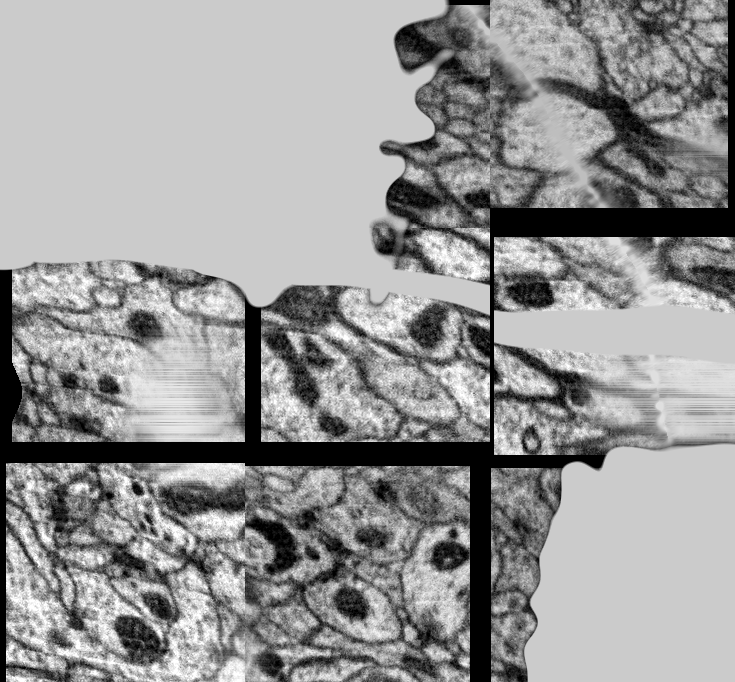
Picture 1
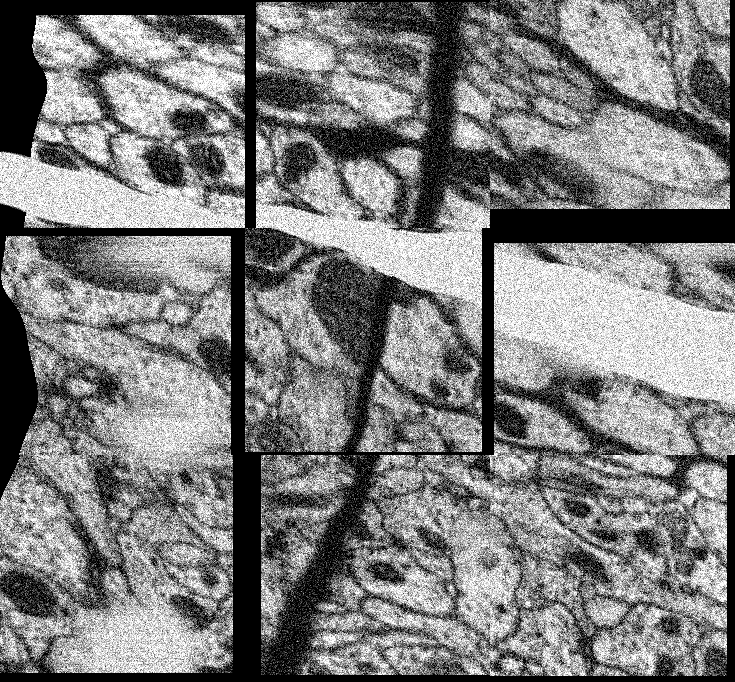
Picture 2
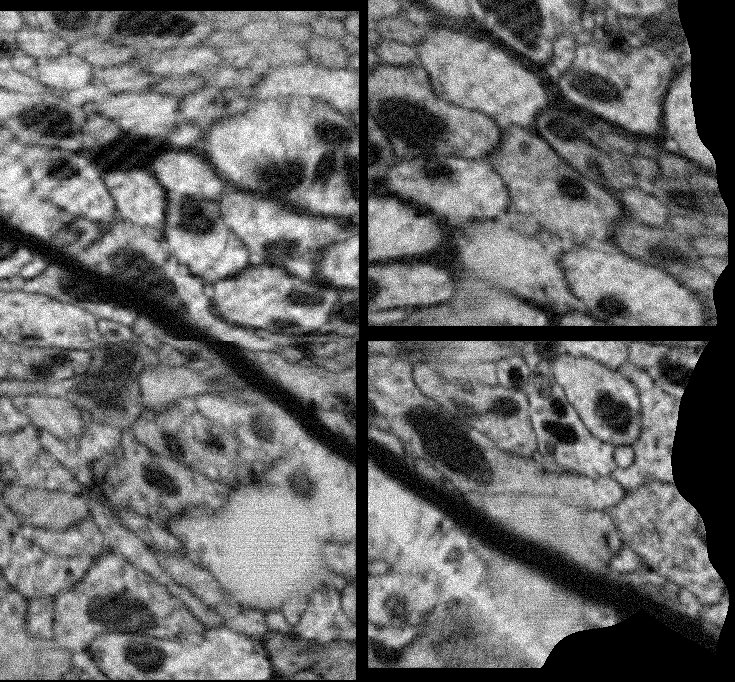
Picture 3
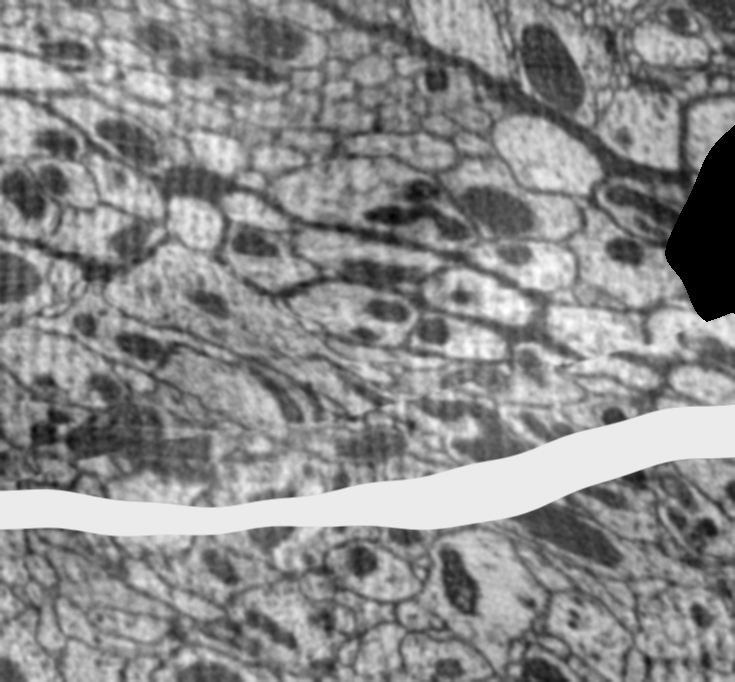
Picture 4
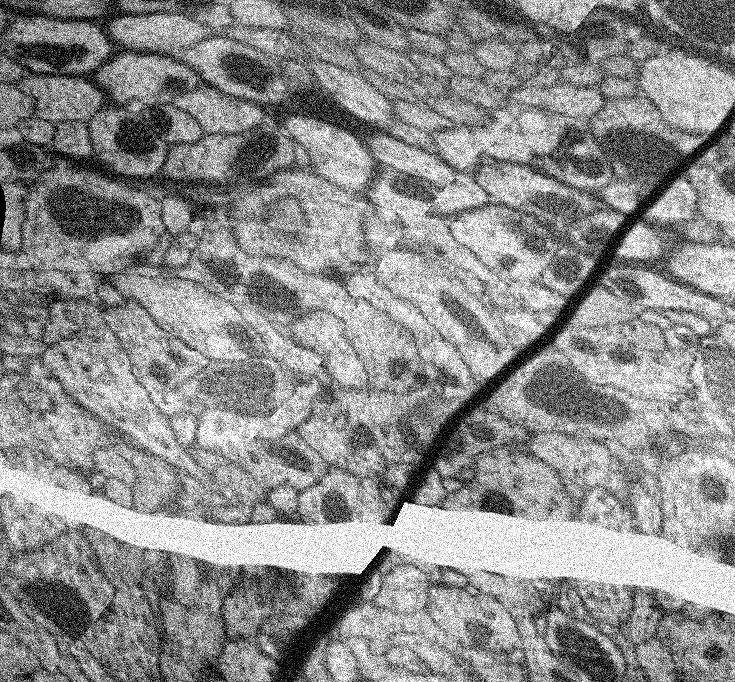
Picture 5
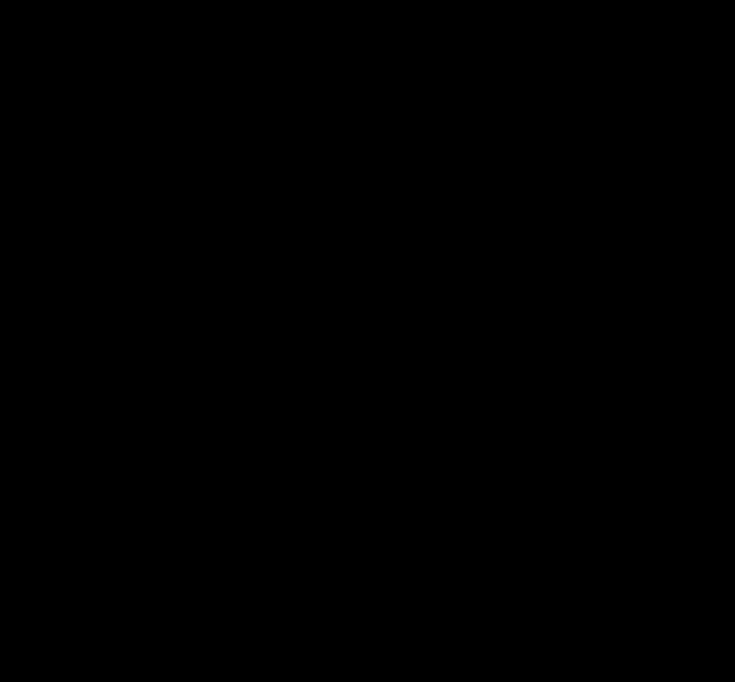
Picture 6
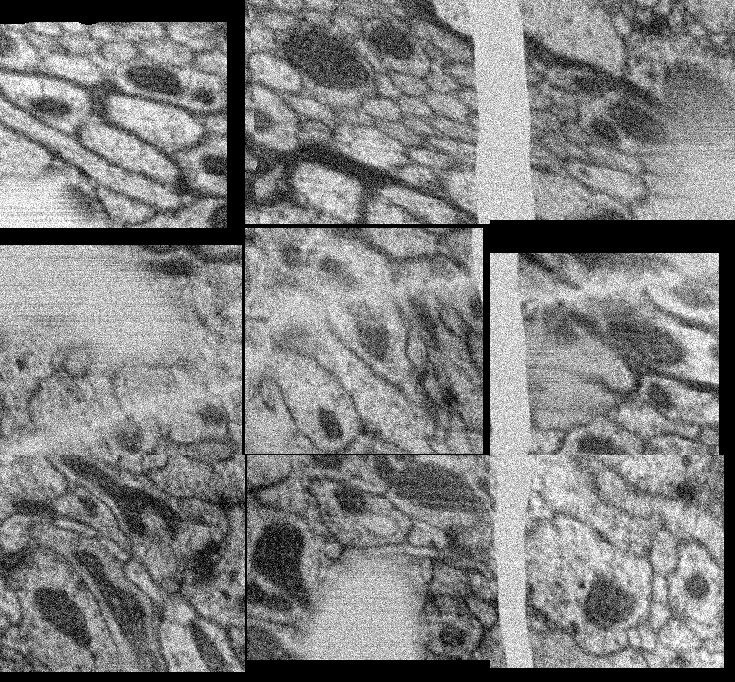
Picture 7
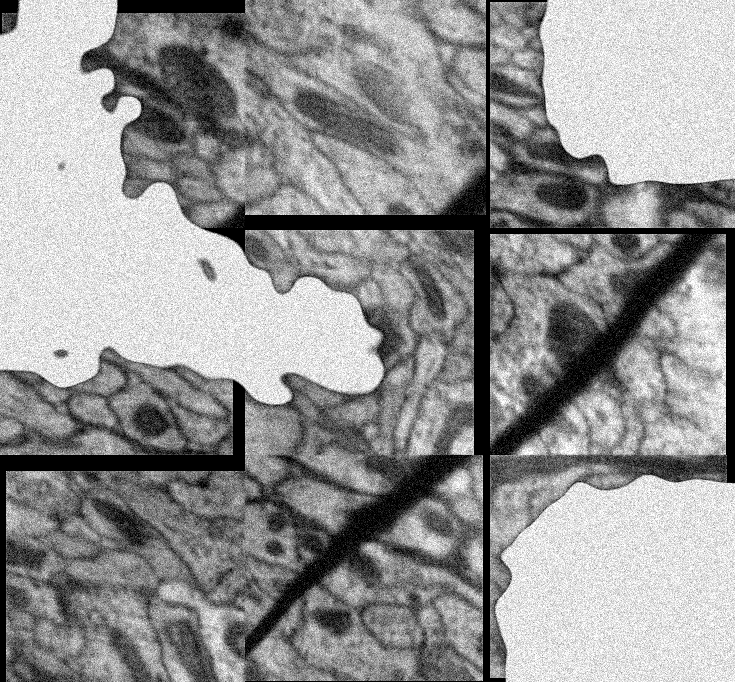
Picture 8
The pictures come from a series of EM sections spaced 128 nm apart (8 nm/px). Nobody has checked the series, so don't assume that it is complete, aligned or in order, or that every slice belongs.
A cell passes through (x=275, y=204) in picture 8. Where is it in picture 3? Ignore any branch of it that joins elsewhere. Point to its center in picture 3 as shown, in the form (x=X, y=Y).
(x=97, y=441)

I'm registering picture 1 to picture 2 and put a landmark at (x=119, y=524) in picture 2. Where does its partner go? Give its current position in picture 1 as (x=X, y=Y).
(x=70, y=546)

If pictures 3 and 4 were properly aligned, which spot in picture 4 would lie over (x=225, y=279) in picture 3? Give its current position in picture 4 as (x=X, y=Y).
(x=283, y=294)

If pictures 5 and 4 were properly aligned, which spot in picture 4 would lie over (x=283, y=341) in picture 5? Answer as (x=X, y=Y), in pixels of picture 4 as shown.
(x=162, y=385)

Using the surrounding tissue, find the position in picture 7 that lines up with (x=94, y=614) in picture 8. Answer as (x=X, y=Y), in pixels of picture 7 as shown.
(x=43, y=589)

